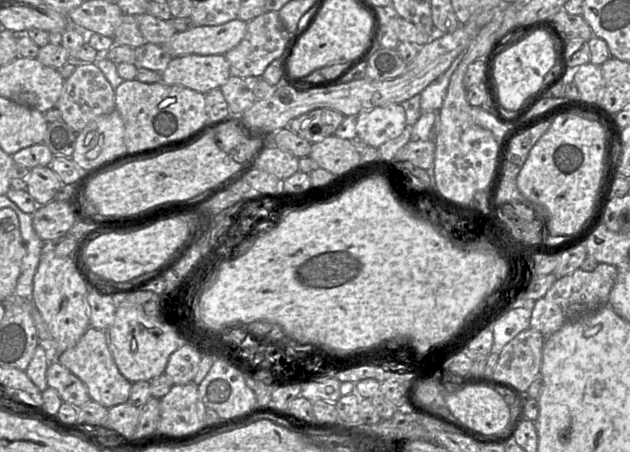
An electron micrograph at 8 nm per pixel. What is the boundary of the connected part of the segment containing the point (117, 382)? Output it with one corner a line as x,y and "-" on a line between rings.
90,326
73,347
54,355
61,365
85,384
91,400
108,409
129,401
132,383
121,374
114,361
109,350
106,330

